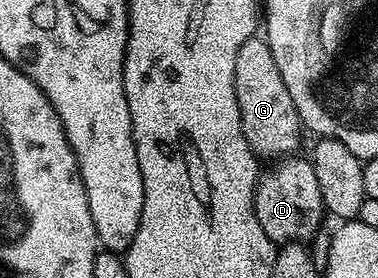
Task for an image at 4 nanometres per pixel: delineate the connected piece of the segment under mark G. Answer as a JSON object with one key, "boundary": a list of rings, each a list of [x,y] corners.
{"boundary":[[[262,37],[251,38],[237,52],[235,95],[245,140],[256,156],[278,160],[298,151],[295,149],[299,146],[301,131],[299,113],[293,104],[293,96],[289,96],[289,88],[285,88],[285,80],[281,80],[281,72],[277,72],[277,60],[273,60],[273,52]]]}

